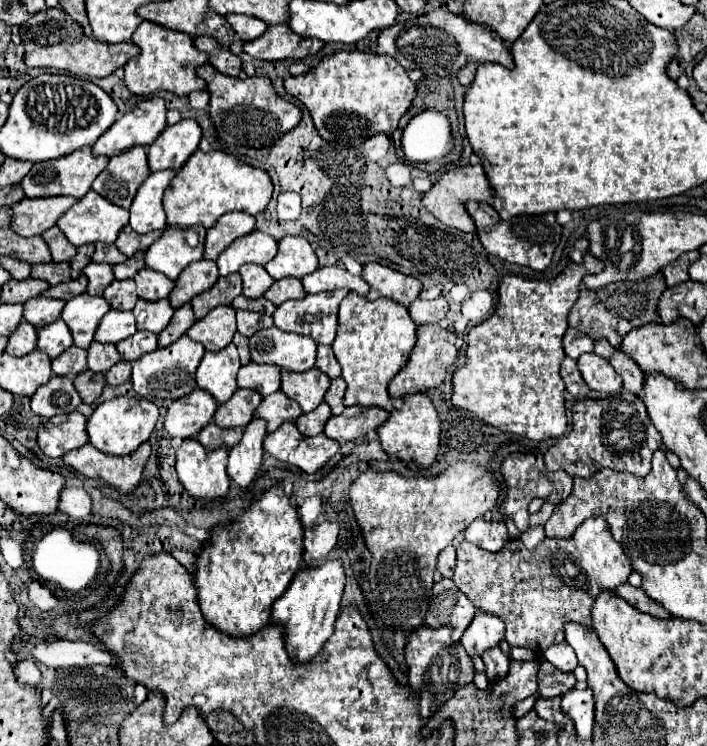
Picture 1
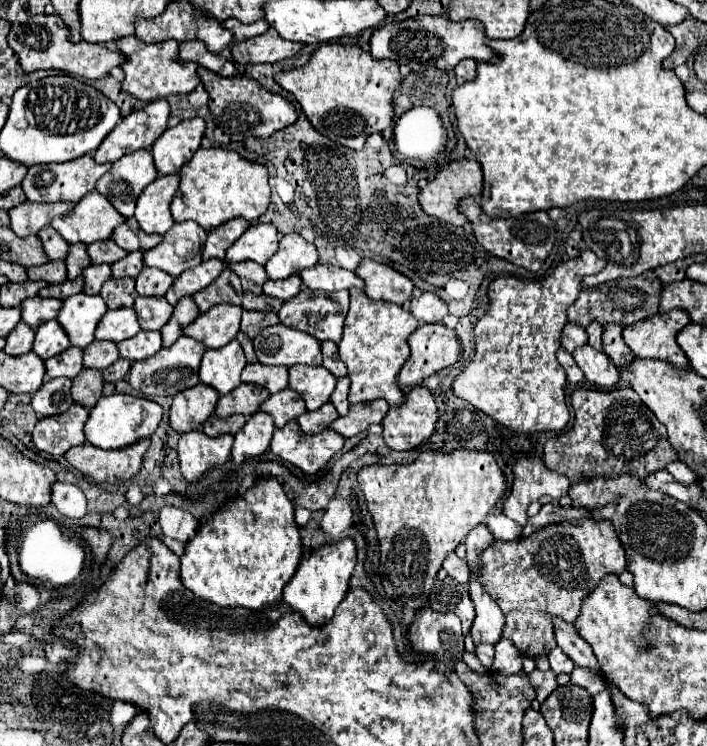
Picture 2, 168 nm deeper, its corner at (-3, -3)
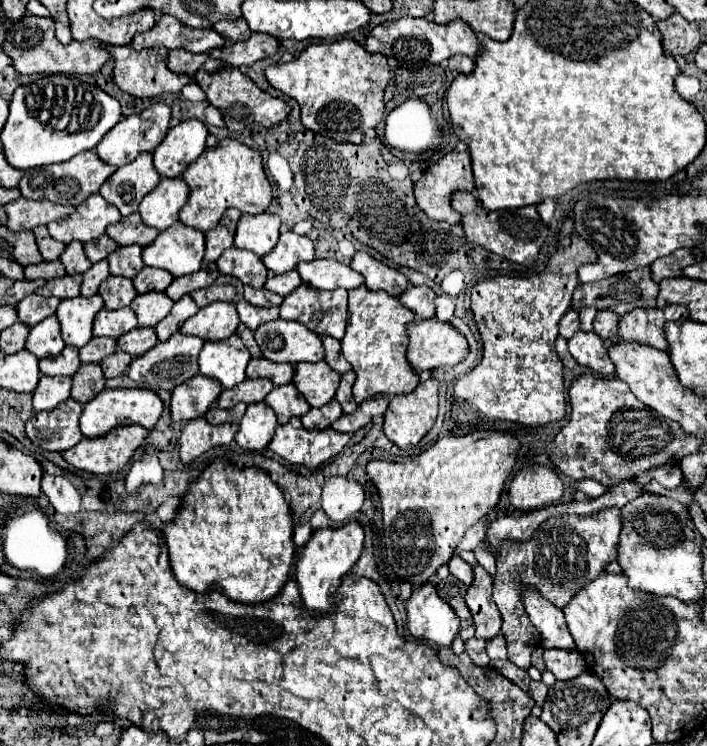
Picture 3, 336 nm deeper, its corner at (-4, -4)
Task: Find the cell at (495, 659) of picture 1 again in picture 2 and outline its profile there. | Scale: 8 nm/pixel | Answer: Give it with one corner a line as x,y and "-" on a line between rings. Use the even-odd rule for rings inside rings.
477,645
475,647
475,655
477,655
477,659
481,661
481,665
485,667
485,669
489,669
491,667
491,663
493,663
493,645

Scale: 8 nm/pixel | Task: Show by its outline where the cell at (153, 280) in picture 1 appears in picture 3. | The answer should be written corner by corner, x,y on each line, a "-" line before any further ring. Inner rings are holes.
144,266
140,270
140,274
132,280
134,282
134,288
138,294
146,294
146,292
164,292
166,286
170,284
174,276
166,270
160,270
160,268
148,268

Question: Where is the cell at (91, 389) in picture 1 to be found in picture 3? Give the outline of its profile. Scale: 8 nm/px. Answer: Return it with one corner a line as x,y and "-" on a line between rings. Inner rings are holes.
82,364
80,370
74,374
72,384
72,398
76,398
80,404
88,404
98,396
100,390
104,390
104,376
98,364

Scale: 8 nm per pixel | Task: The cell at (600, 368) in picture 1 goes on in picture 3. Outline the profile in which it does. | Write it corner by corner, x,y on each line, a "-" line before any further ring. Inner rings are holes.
582,330
576,332
576,336
568,340
568,350
578,360
580,366
590,368
594,374
602,378
614,376
614,364
608,356
608,348
598,334

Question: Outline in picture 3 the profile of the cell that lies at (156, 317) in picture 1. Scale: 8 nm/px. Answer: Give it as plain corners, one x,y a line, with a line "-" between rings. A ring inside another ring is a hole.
148,292
148,294
138,294
132,300
130,308
136,312
140,326
154,328
164,316
168,316
172,304
174,302
164,292

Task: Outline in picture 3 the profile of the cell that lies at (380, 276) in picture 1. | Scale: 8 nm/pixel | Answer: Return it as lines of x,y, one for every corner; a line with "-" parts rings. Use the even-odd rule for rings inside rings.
356,252
350,262
350,268
366,278
368,290
384,290
390,296
400,296
408,288
408,278
402,272
388,268
366,252

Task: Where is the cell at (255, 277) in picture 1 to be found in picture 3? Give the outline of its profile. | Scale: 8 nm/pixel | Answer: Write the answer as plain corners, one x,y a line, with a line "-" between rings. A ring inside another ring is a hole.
232,246
218,258
216,264
218,264
220,274
236,276
242,284
252,286
252,288
264,288
268,270
256,254

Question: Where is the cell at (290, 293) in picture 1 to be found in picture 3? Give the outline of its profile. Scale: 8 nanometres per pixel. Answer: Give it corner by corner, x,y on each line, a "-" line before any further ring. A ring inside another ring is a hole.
290,270
286,274
272,274
268,272
268,280
266,280
266,288
280,294
280,296
288,296
292,290
296,290
302,284
298,270

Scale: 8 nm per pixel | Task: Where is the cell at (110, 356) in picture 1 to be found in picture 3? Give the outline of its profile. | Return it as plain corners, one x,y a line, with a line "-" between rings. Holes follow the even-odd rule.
92,338
84,348
80,348
80,360
100,364
100,360
114,354
116,350
118,346
114,338

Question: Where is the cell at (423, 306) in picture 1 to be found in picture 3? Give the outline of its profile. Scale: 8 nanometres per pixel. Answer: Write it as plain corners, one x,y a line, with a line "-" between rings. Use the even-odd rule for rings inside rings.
412,286
408,288
402,296
400,302
410,308
418,318
432,318
436,314
436,306
434,306
434,290
428,286

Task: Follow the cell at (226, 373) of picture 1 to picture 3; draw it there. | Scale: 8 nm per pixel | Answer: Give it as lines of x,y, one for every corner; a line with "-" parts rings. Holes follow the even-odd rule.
236,334
222,342
206,342
200,352
200,374
220,382
226,390
234,388
246,378
244,370
250,360
246,346
238,348
234,344
242,344

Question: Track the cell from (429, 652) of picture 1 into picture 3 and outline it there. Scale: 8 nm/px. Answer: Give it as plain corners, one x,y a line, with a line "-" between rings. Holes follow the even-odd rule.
432,584
414,590
408,604
408,630
414,638
428,640
438,648
450,648
460,632
460,618
452,612

